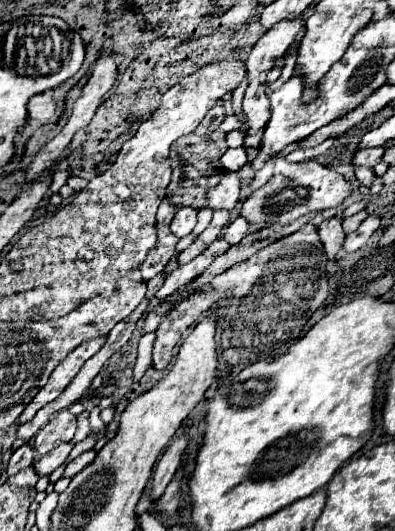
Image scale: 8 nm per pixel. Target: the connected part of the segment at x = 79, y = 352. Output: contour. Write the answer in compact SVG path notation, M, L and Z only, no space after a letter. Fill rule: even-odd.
M93 337L93 339L87 339L83 341L79 347L75 347L57 367L55 371L51 373L47 385L35 395L33 403L27 405L27 411L23 413L23 417L19 417L19 423L25 423L29 421L35 411L39 411L43 405L47 405L49 401L53 401L55 397L59 397L59 393L73 381L73 377L81 371L81 367L85 365L85 361L89 357L93 357L101 347L105 345L105 337Z

